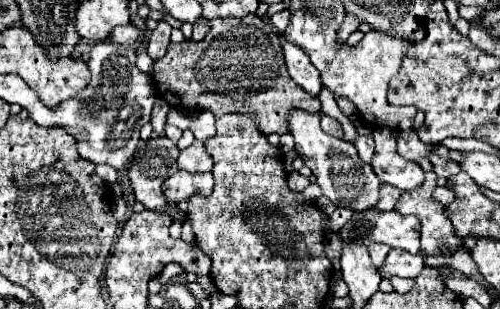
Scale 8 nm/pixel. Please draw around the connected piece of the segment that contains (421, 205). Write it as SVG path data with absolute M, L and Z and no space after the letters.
M426 173L420 189L406 191L396 203L396 211L402 215L418 215L422 225L422 247L424 255L446 255L446 251L456 253L464 247L464 239L458 239L446 207L438 203L432 193L436 189L436 173Z

